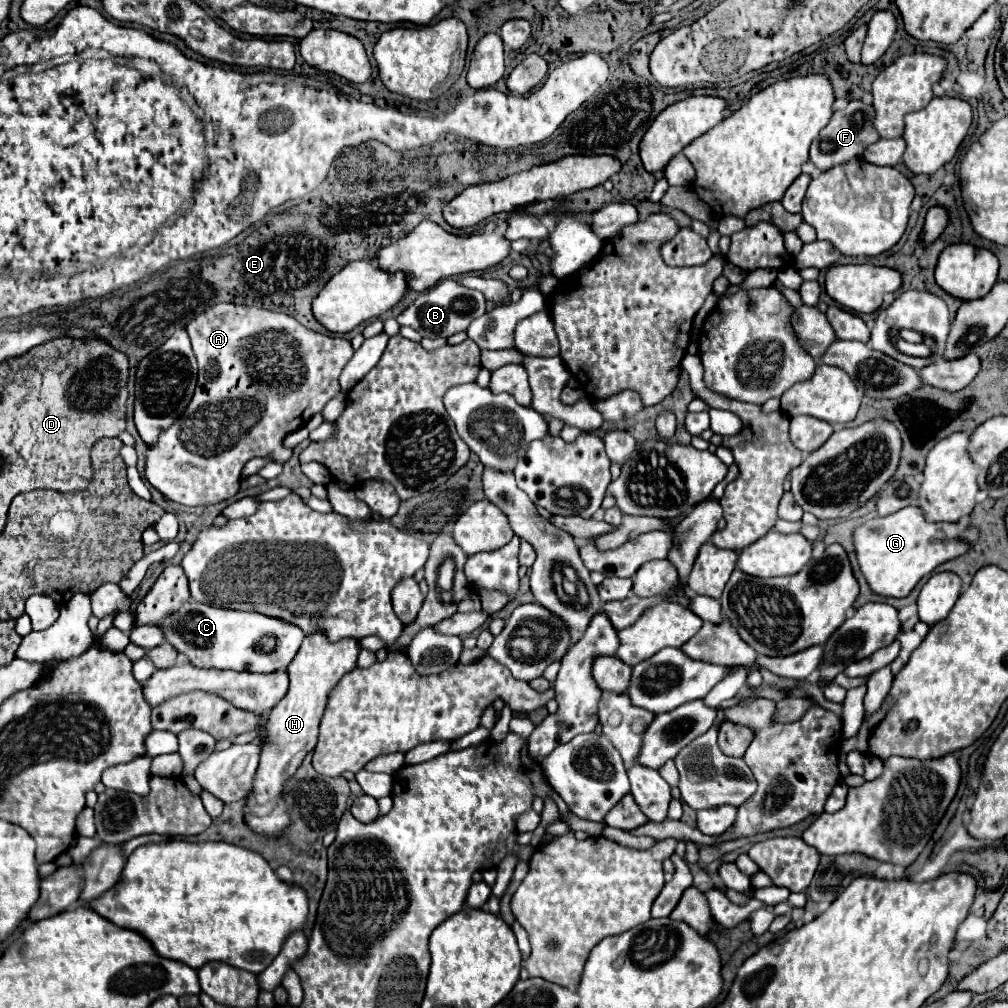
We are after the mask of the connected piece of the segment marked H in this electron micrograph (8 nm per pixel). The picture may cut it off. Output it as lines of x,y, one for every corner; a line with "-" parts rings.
314,631
304,637
302,647
288,665
290,687
284,699
270,711
268,719
268,741
262,743
262,759
254,779
254,791
246,803
244,819
256,833
278,835
288,825
288,813
280,791
284,781
300,767
304,755
316,747
318,725
326,709
330,691
338,685
342,675
356,667
360,645
356,639
340,639
332,643
324,631

